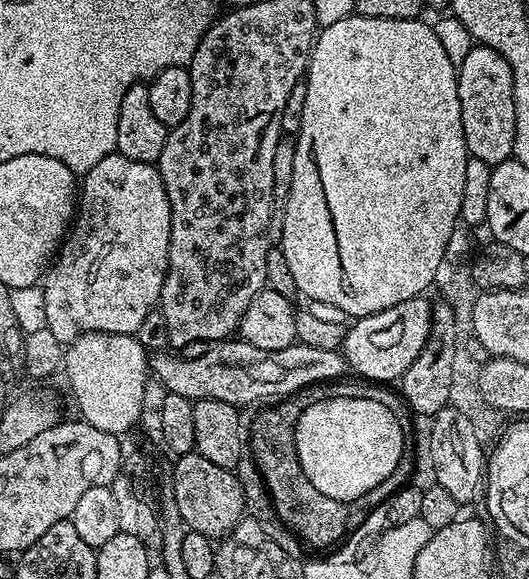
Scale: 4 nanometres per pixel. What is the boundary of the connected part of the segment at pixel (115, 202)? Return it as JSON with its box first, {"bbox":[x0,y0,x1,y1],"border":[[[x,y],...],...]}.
{"bbox":[42,153,171,345],"border":[[[113,153],[102,157],[94,169],[83,172],[74,222],[42,279],[46,327],[60,343],[69,345],[80,335],[94,331],[135,336],[142,321],[146,321],[151,311],[157,310],[160,302],[160,290],[168,268],[171,216],[166,185],[162,185],[156,163],[130,161],[130,157]]]}

